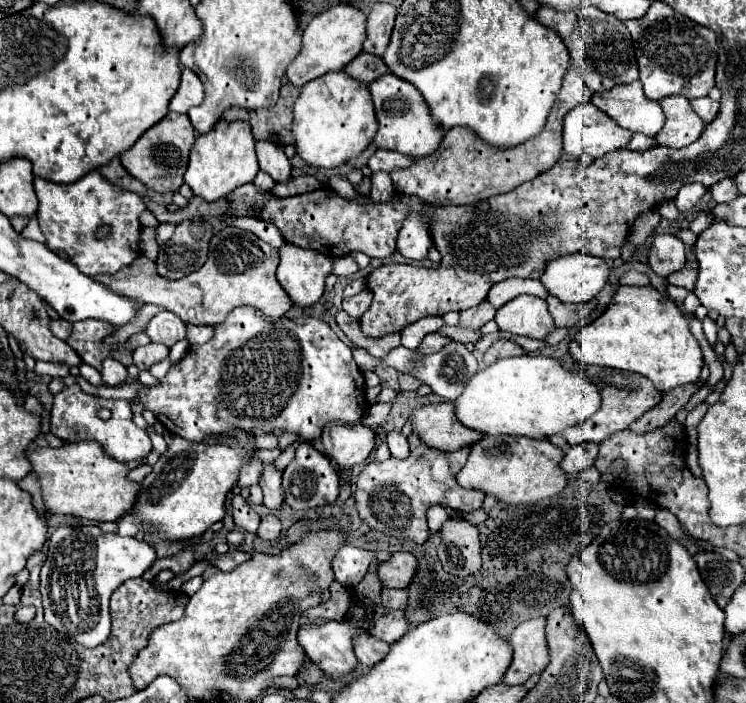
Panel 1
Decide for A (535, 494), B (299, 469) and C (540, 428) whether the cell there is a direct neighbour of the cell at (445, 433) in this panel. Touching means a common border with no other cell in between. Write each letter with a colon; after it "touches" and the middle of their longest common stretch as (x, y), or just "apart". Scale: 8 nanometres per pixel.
A: touches (477, 440)
B: apart
C: touches (463, 424)

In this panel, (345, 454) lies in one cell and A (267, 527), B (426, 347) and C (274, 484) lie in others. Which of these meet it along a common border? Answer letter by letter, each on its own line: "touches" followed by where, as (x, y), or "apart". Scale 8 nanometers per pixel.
A: apart
B: apart
C: apart

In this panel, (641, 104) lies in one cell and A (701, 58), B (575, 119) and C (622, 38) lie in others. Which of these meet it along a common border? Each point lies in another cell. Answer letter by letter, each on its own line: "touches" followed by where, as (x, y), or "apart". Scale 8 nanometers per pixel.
A: touches (645, 94)
B: touches (610, 117)
C: touches (615, 86)

